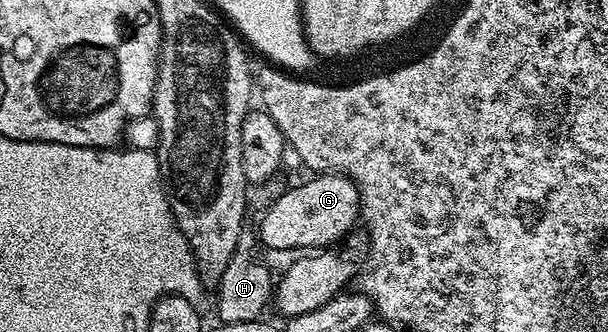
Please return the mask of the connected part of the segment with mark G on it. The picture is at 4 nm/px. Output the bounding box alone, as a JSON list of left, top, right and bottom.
[257,174,360,252]

